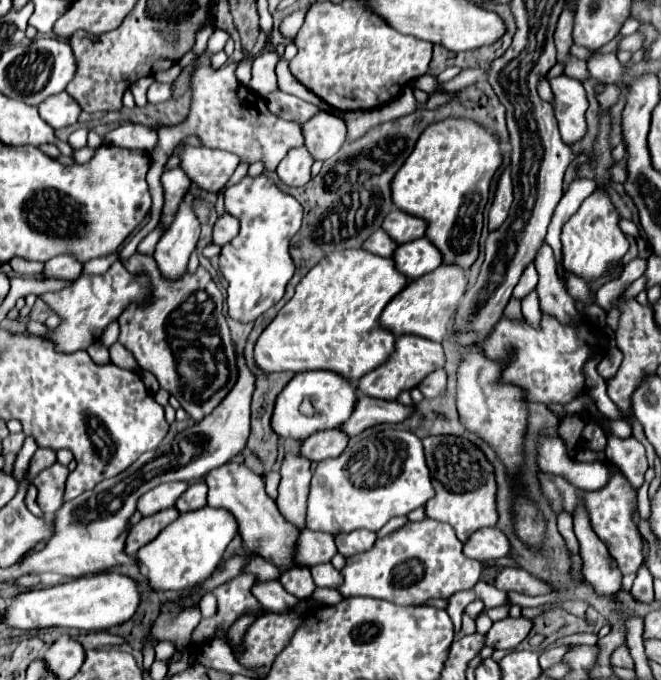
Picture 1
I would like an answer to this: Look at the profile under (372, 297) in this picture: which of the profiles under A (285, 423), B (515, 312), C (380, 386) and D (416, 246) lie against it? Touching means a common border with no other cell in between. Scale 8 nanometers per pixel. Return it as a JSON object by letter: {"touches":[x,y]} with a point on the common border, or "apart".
{"A":{"touches":[327,371]},"B":"apart","C":{"touches":[379,364]},"D":{"touches":[398,271]}}

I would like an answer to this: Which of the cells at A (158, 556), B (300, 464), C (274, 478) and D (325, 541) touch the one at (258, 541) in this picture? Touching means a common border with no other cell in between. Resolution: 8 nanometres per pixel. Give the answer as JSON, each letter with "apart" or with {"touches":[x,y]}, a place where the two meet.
{"A":{"touches":[229,513]},"B":{"touches":[285,519]},"C":{"touches":[266,491]},"D":{"touches":[297,541]}}

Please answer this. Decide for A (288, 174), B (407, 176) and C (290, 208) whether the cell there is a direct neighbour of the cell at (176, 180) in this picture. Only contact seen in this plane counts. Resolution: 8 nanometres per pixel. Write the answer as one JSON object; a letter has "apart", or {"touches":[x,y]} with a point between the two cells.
{"A":"apart","B":"apart","C":"apart"}

